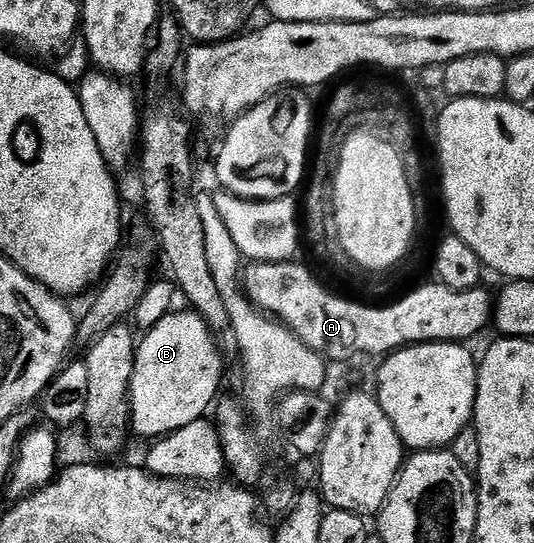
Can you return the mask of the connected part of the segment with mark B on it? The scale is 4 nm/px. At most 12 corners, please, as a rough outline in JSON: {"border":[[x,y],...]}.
{"border":[[189,308],[134,351],[130,424],[149,440],[205,419],[216,335]]}

